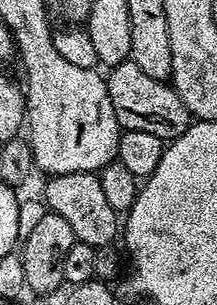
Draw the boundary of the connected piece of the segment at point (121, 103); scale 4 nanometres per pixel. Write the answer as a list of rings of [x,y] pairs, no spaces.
[[[125,60],[123,64],[115,64],[109,69],[106,76],[106,85],[108,86],[108,98],[112,98],[112,110],[116,110],[119,129],[131,132],[132,130],[144,130],[148,134],[156,134],[164,142],[169,142],[180,138],[184,130],[188,130],[192,123],[190,111],[180,102],[180,94],[164,80],[151,78],[150,75],[144,74],[140,66],[136,66],[134,61]]]

